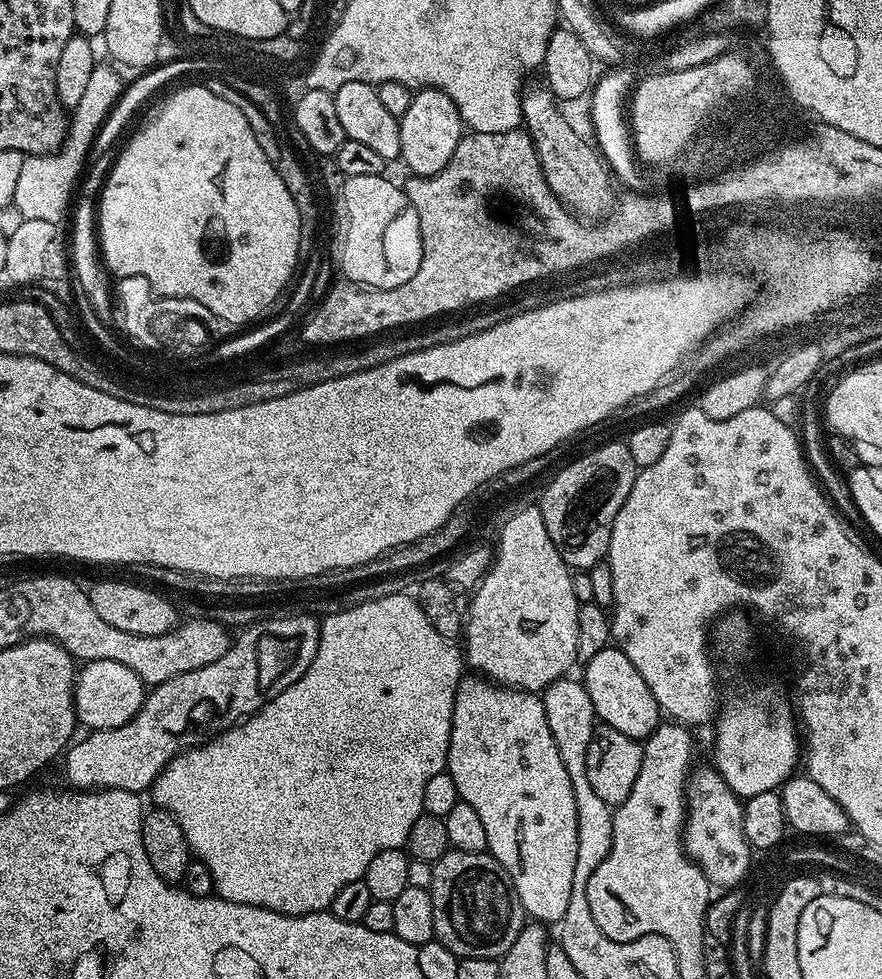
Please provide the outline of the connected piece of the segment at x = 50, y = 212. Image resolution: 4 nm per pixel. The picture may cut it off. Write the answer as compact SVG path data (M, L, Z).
M104 64L96 66L94 73L90 74L89 85L86 86L82 101L73 111L64 146L56 153L48 153L44 156L27 155L24 159L14 201L15 209L20 210L21 219L50 222L57 225L61 223L60 220L65 216L67 210L69 213L73 199L72 190L74 188L75 191L81 177L85 165L84 158L87 156L100 126L106 118L109 119L123 89L123 82L120 82L119 76L112 69Z

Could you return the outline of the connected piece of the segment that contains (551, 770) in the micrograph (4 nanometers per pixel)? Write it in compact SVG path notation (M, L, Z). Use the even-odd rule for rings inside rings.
M476 674L465 675L456 688L454 698L454 718L450 730L446 770L450 778L454 778L454 786L460 798L474 806L474 811L478 813L482 827L486 829L488 852L507 870L512 889L520 899L525 913L533 921L543 922L548 926L555 925L566 914L566 906L570 906L570 890L574 886L574 862L578 859L578 810L574 806L574 786L570 786L570 774L566 774L566 766L562 766L562 758L558 758L558 746L554 746L554 734L550 734L550 726L546 722L543 699L535 692L521 692Z

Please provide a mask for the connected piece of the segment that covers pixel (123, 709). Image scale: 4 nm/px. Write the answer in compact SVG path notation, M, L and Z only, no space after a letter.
M89 660L77 671L76 686L72 689L72 697L76 703L76 719L88 730L110 730L118 726L126 726L130 718L138 714L144 705L146 685L130 670L130 666L122 666L122 662L109 660Z

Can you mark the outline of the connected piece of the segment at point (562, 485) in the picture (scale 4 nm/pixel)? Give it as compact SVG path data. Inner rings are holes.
M620 442L604 444L578 457L549 482L538 507L542 522L546 522L546 534L550 534L550 542L554 542L569 569L589 570L607 557L614 518L618 518L630 486L634 486L637 471L627 443Z

